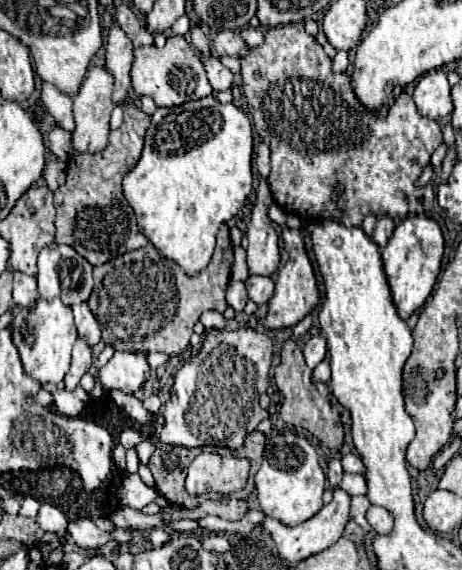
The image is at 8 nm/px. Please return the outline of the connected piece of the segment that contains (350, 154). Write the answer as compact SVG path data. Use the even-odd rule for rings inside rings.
M304 24L271 28L264 36L264 44L250 48L250 54L240 58L240 64L248 112L256 132L272 150L268 182L274 202L286 214L296 214L304 222L328 218L348 228L360 226L370 214L390 218L426 214L434 202L434 188L432 184L420 188L416 180L430 162L432 152L442 144L438 122L420 116L414 100L406 92L398 94L386 116L374 114L364 104L356 102L358 98L352 90L350 76L346 72L332 72L332 60L324 54L316 38L304 30ZM336 186L342 188L340 194L336 194Z

